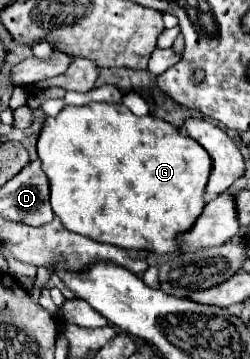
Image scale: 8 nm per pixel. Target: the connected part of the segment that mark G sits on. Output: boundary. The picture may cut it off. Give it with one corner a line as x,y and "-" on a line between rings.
90,102
86,106
66,106
58,116
54,116
54,118
46,116
40,136
38,136
38,156
42,160
42,170
50,180
52,210
62,220
64,228
68,228
70,232
76,232
80,236
88,236
96,242
114,244
114,246
126,248
126,250
146,250
146,252
154,252
154,254
172,254
178,250
176,234
190,230
192,224
196,222
196,218
200,216
200,212
204,208
204,186
208,182
210,168
212,168
212,160
208,158
208,154
204,154
204,148
198,142
192,142
192,138
184,136
172,124
164,122
162,118
150,116
150,114
136,116
124,104
104,104
104,102

